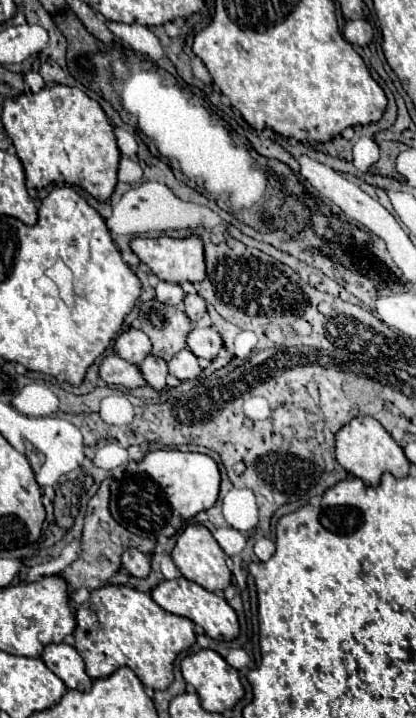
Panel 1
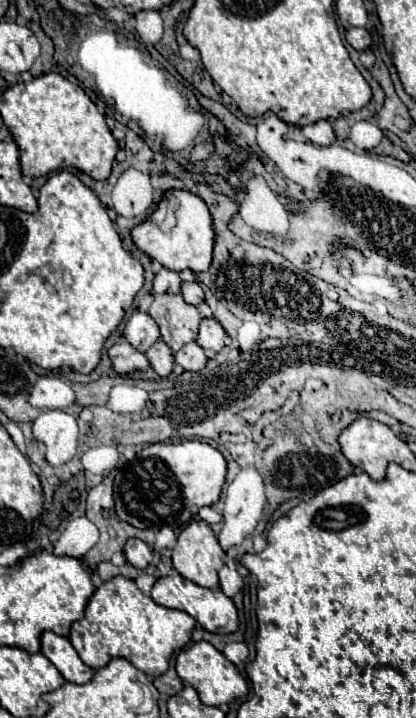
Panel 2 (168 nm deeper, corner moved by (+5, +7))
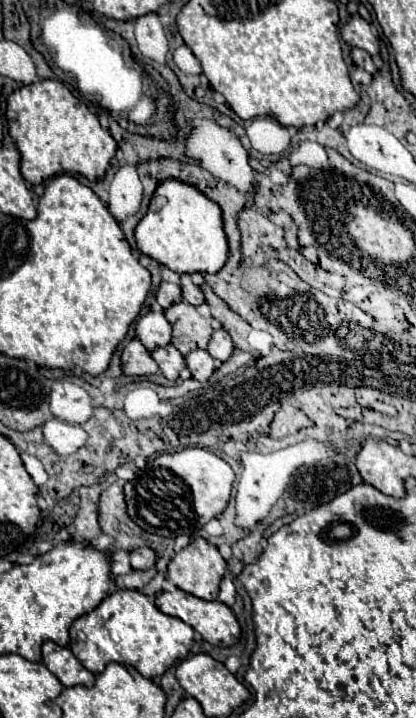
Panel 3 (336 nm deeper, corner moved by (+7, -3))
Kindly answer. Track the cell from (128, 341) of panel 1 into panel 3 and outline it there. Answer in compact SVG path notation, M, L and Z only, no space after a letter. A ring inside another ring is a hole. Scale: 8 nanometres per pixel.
M148 312L136 322L136 338L152 352L154 348L166 346L172 338L172 326L164 318L164 312Z

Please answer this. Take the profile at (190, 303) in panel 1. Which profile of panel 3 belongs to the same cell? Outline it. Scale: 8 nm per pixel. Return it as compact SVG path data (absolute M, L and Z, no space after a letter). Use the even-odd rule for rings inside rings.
M182 274L180 286L182 286L182 296L184 296L186 302L190 302L192 306L198 306L198 304L204 302L204 294L202 294L202 290L198 286L192 284L190 274Z

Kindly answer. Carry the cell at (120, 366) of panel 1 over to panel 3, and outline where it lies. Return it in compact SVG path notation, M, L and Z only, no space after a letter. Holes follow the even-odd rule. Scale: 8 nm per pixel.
M134 338L126 344L122 352L122 370L126 376L144 376L144 374L156 374L158 366L152 360L146 346Z

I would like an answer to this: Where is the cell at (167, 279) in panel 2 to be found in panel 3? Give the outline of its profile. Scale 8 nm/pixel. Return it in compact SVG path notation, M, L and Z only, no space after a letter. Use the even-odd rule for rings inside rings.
M162 282L158 292L156 292L156 300L162 308L168 308L176 302L182 302L182 294L180 294L180 286L178 284L170 284L170 282Z

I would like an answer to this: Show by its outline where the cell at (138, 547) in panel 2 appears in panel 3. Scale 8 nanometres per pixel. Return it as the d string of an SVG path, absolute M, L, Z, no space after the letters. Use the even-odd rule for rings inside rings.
M136 548L130 552L130 564L134 570L148 570L148 568L154 568L156 566L156 552L152 548Z

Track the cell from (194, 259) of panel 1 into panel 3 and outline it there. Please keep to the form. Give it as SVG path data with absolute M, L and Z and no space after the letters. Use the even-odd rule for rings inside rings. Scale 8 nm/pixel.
M174 178L160 182L156 188L146 216L136 226L136 244L146 256L178 274L214 274L228 258L228 238L220 206L216 206L206 194L200 194L196 186L176 182Z

